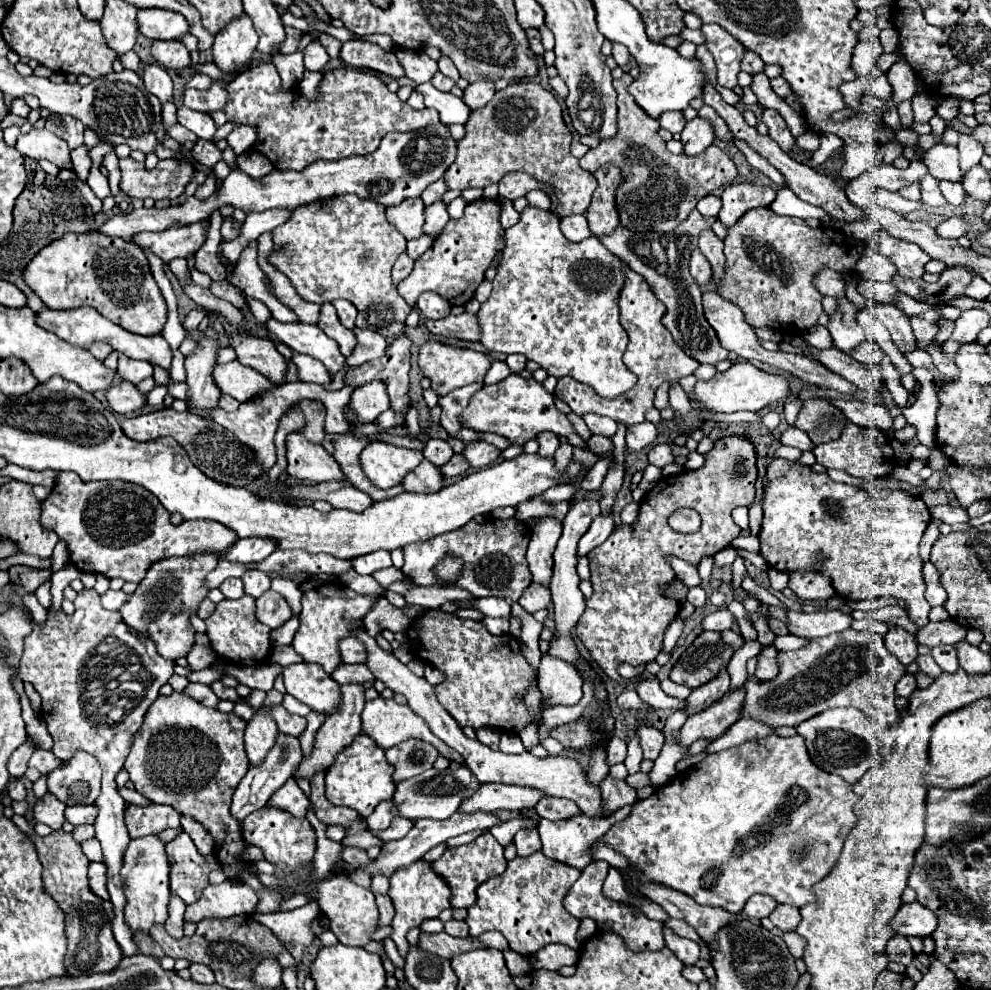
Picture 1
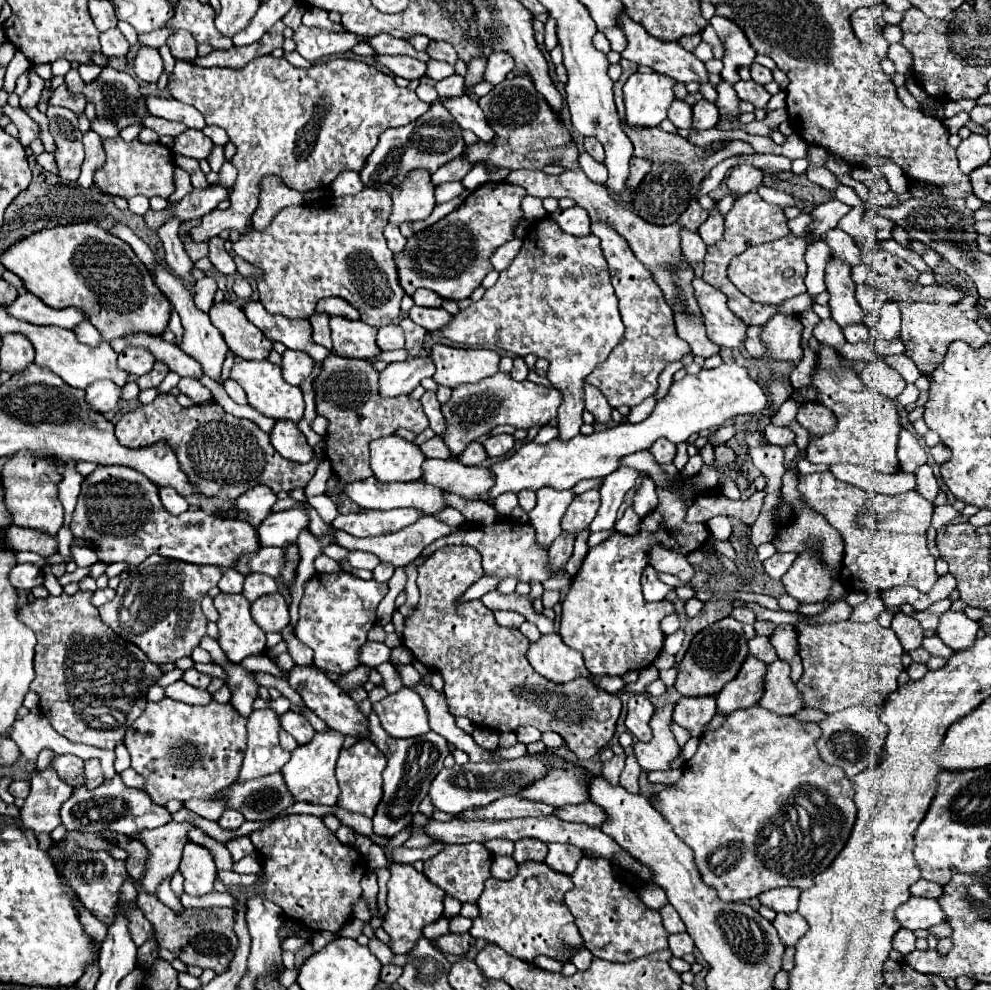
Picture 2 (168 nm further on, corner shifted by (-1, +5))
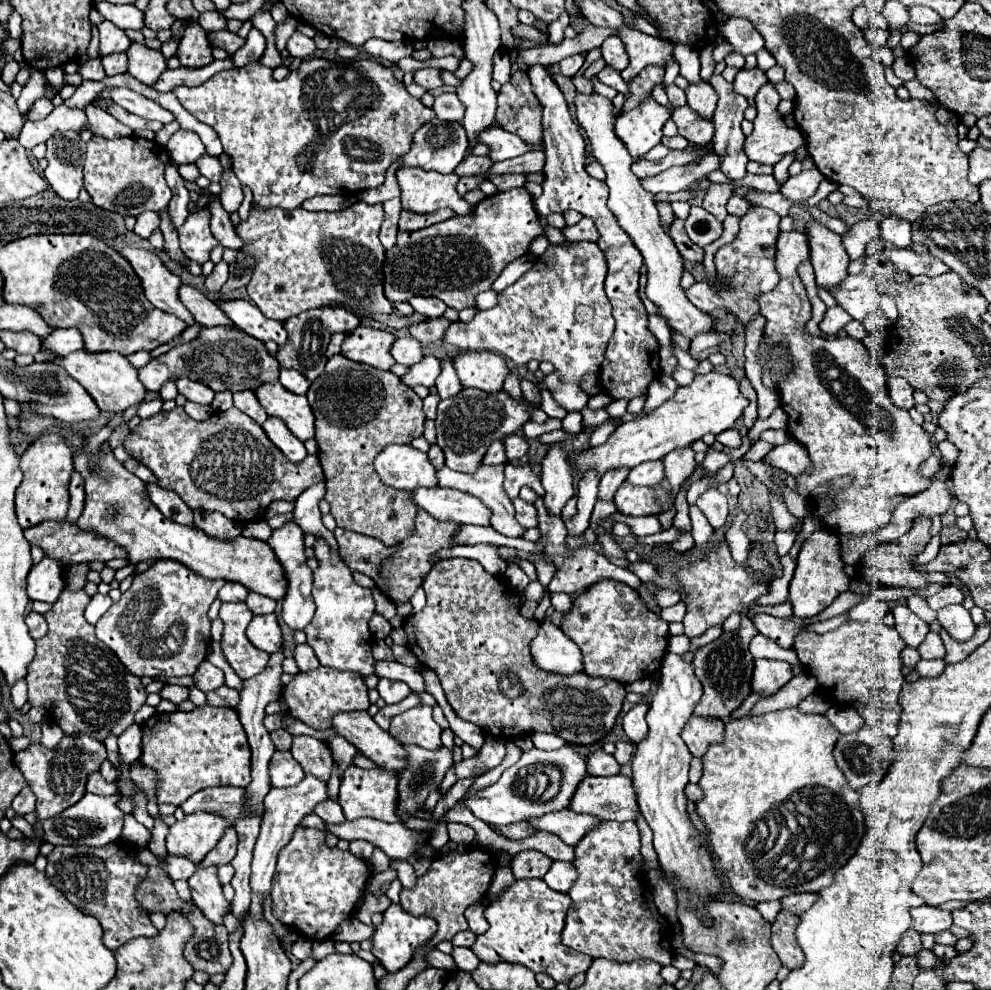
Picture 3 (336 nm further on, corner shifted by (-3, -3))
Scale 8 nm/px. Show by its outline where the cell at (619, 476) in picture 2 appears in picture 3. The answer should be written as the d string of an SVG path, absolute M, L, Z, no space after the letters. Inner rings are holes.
M655 460L655 462L645 462L633 468L625 482L635 484L635 486L657 486L663 478L665 474L661 468L661 460Z

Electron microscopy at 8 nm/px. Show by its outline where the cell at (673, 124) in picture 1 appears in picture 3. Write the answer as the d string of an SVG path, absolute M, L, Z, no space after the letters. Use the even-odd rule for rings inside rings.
M689 106L675 108L671 120L677 124L679 134L691 144L707 144L713 138L713 122L697 116L695 112L691 112Z

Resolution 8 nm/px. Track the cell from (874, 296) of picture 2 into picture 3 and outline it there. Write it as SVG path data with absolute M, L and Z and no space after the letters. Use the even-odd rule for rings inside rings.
M839 290L833 294L837 304L845 308L855 320L863 322L865 316L879 306L879 296L877 294L867 294L865 290Z

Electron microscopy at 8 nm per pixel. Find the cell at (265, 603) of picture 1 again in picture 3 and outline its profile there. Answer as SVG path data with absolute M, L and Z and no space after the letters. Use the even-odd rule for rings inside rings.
M263 614L253 616L253 620L247 626L247 638L263 652L277 652L283 646L283 632L277 622L275 614Z

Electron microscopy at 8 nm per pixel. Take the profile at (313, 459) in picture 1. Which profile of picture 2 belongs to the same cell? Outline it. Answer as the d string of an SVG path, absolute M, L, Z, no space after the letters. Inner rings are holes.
M277 420L273 430L271 430L271 442L275 450L291 460L291 462L307 462L313 456L313 448L307 444L303 432L297 428L295 422L291 420Z

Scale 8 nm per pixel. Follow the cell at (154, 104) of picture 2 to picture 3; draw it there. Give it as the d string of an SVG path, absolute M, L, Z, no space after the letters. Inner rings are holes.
M111 88L109 94L115 100L115 104L119 104L127 112L133 112L145 120L157 120L161 124L169 124L175 120L175 116L169 110L161 108L157 102L153 102L129 88Z

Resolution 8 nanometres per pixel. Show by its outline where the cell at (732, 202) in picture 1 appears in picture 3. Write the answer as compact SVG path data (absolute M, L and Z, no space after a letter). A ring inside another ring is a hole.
M713 74L709 84L713 86L713 90L717 92L719 96L719 102L717 102L717 110L715 110L715 116L713 116L713 126L715 126L715 134L713 134L713 150L717 154L723 156L721 160L721 172L731 176L731 180L741 180L747 170L745 170L745 164L749 162L747 156L741 152L741 146L743 146L743 140L745 140L745 134L741 132L741 122L743 122L743 112L747 110L747 100L745 96L733 92L733 84L727 82L721 74Z

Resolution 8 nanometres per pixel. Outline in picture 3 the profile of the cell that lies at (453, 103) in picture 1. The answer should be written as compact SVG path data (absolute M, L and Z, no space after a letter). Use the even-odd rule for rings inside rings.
M489 126L487 130L483 130L479 134L479 142L489 146L489 154L487 156L493 162L507 160L507 158L513 158L513 156L519 156L519 154L525 154L525 152L533 150L519 136L509 134L505 130L497 128L497 126Z

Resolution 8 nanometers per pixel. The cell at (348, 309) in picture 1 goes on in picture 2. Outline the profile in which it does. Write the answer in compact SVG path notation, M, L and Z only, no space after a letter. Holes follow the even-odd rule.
M339 298L319 300L319 304L315 306L315 312L323 312L329 316L343 316L347 320L359 320L359 312L355 312L355 308L351 304L347 304L345 300L339 300Z

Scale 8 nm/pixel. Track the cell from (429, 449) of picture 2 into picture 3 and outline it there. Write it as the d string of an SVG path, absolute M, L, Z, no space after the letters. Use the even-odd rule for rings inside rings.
M433 444L431 448L429 448L429 452L427 452L427 456L429 456L429 460L431 460L431 464L439 470L439 468L443 468L445 466L445 458L443 458L443 450L437 446L437 444Z

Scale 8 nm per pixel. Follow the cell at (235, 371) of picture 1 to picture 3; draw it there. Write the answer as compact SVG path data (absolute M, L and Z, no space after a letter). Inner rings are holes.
M279 380L261 384L253 392L259 404L265 408L265 412L269 416L281 418L301 442L315 436L315 426L313 426L315 418L307 396L297 396L293 392L287 392Z

